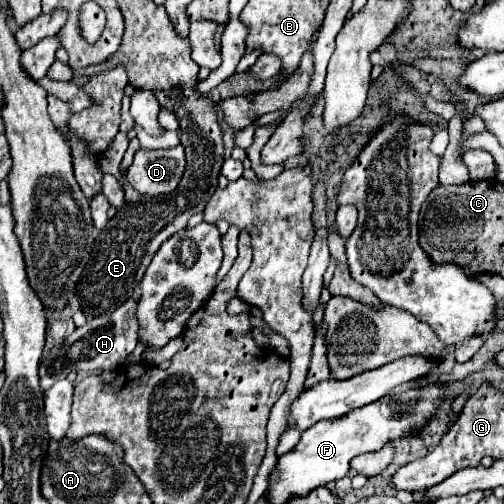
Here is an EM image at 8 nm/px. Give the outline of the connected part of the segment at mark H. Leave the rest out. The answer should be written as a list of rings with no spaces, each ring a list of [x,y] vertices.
[[[127,299],[121,307],[117,307],[113,313],[93,317],[83,327],[77,327],[61,345],[55,345],[39,365],[39,383],[41,391],[47,391],[55,381],[65,379],[71,371],[105,371],[105,369],[119,369],[125,361],[125,357],[135,349],[137,345],[137,319],[135,319],[137,303],[135,299]]]

